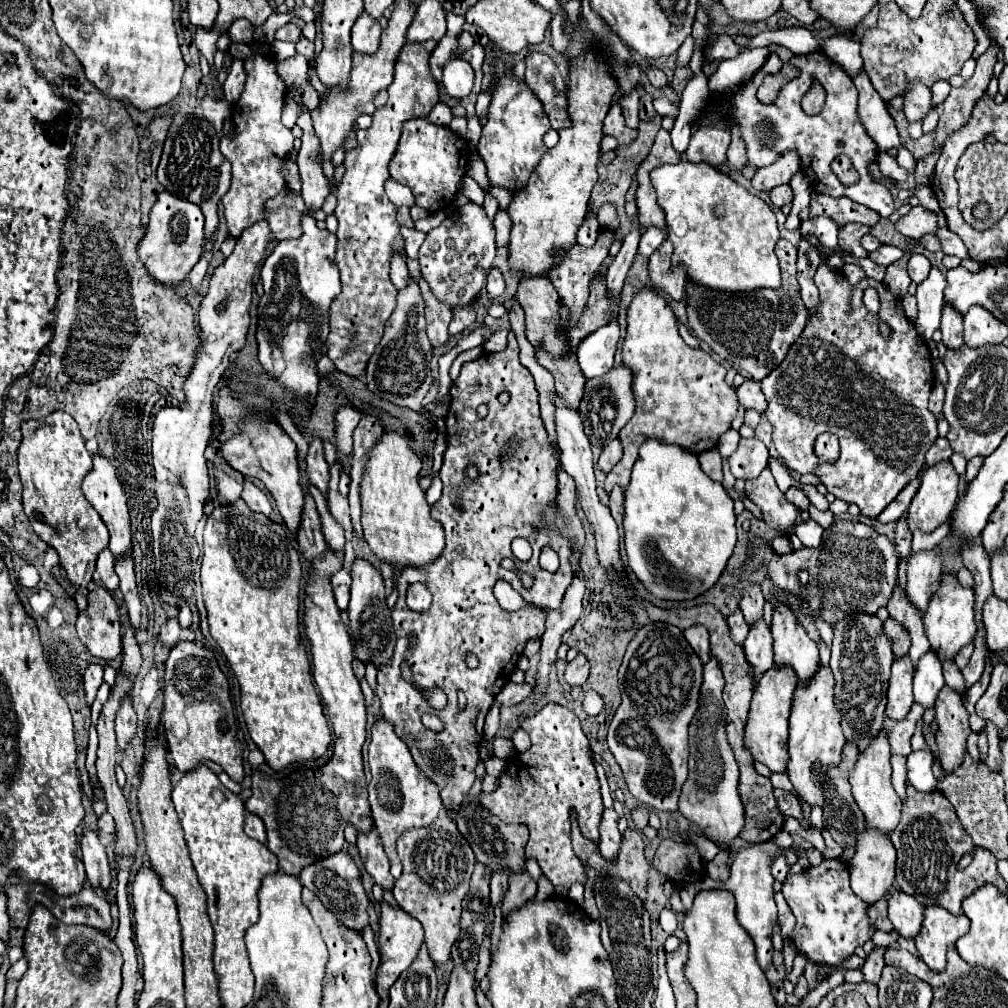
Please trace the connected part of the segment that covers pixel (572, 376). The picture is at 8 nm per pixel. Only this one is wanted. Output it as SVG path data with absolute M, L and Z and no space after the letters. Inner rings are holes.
M535 352L535 360L537 360L537 364L541 364L543 368L547 368L553 374L557 394L569 406L573 406L573 408L579 406L587 378L583 376L583 372L577 364L577 356L567 356L567 360L555 360L551 356L537 356L537 352Z

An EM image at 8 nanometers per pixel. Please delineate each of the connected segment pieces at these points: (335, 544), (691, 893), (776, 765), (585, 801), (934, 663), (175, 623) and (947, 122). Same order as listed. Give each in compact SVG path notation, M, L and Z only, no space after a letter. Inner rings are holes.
M311 488L311 494L313 494L315 502L317 502L317 510L319 510L319 516L321 516L321 526L323 526L323 536L325 536L329 548L343 550L343 546L345 546L343 526L331 516L331 510L327 508L325 496L317 488Z
M773 840L763 842L763 844L743 846L735 854L735 860L731 864L731 878L727 882L714 881L709 876L704 876L697 882L684 886L680 892L681 901L686 912L691 909L695 896L702 890L725 888L725 890L733 892L733 896L737 900L737 920L747 930L747 934L753 938L755 948L757 948L757 962L763 970L767 966L771 966L771 950L773 950L771 934L773 934L773 926L777 922L777 904L773 900L773 882L775 880L771 876L771 864L783 852L785 850L779 848Z
M769 668L755 686L755 694L751 700L749 720L745 728L745 740L747 748L751 750L753 758L757 762L763 762L772 773L781 773L787 765L787 736L789 736L789 714L791 714L791 702L793 702L793 690L797 686L795 672L791 668Z
M547 704L535 716L523 718L521 728L529 734L531 748L511 756L507 772L499 778L499 788L491 794L481 792L479 800L501 822L525 824L529 828L525 856L535 858L555 886L555 894L565 896L563 890L569 890L573 882L585 882L585 868L571 848L571 812L577 814L583 836L599 842L603 802L591 760L591 746L579 718L559 704Z
M927 652L927 656L919 660L919 666L915 666L915 674L913 674L915 700L921 702L925 708L931 708L935 706L937 692L943 686L945 686L945 680L941 674L939 656L935 656L935 652Z
M173 616L173 618L169 618L169 620L167 620L167 622L161 626L159 638L161 638L161 642L163 642L167 648L173 648L173 646L177 644L179 632L181 632L179 620L177 620L177 616Z
M991 42L987 52L977 58L975 74L959 88L953 88L945 102L941 102L935 110L939 112L939 124L937 124L937 138L935 138L935 148L939 148L947 136L967 124L971 118L975 102L983 96L987 90L987 84L993 76L993 66L997 62L997 52L999 46Z

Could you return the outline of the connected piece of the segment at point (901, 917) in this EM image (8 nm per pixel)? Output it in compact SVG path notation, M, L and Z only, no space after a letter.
M899 892L889 896L889 920L903 938L915 938L923 922L923 906L909 894Z

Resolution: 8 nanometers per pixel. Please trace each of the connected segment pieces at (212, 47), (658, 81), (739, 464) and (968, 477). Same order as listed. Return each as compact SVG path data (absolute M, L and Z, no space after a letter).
M202 27L196 28L195 44L197 44L199 52L201 52L201 54L205 54L205 58L207 58L207 61L211 65L212 69L214 55L216 52L217 36L219 36L219 34L217 34L215 30L207 31Z
M645 68L645 74L647 74L647 80L649 80L649 84L651 86L655 86L655 88L665 88L667 86L667 76L665 76L665 72L663 70L659 70L659 68Z
M741 438L737 450L729 456L729 466L735 478L751 480L757 478L763 468L767 468L769 452L767 446L757 438Z
M975 456L975 458L971 458L971 460L967 462L967 472L965 472L965 482L967 482L967 484L977 476L981 464L983 464L983 458L981 458L981 456Z

